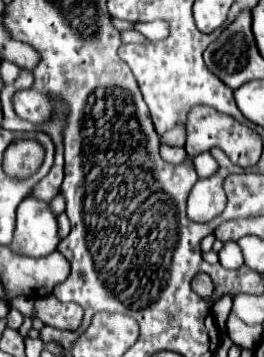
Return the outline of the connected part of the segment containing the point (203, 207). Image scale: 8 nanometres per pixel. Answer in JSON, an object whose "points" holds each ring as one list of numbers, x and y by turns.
{"points":[[212,148,211,153,219,163,219,171,209,179,197,181,195,187,191,189,189,201,187,201,187,215,197,223,207,223,213,217,223,213,223,207,225,207,223,181,225,181,225,177,231,173,243,173,245,171,243,167,233,165,231,159,221,149]]}

